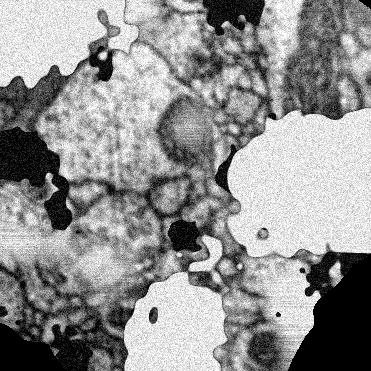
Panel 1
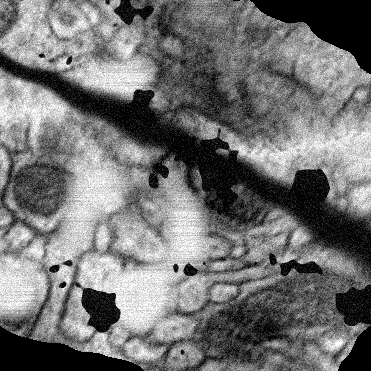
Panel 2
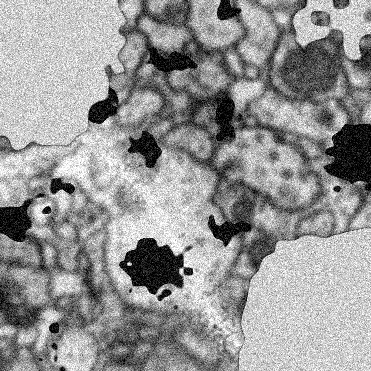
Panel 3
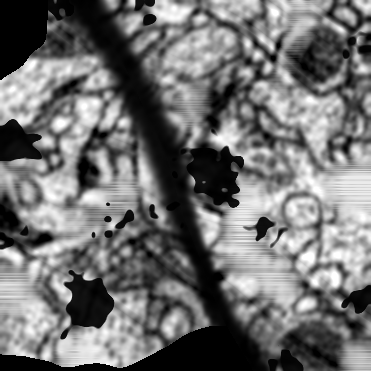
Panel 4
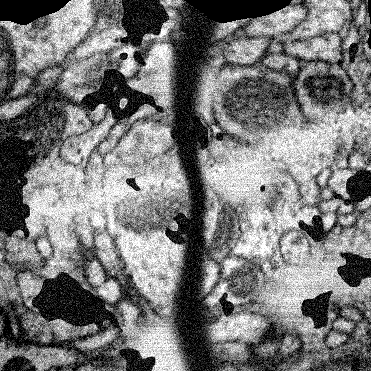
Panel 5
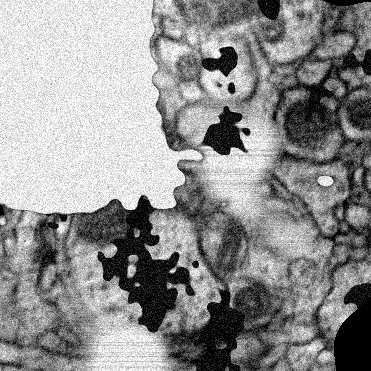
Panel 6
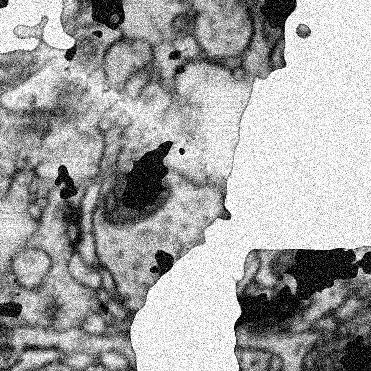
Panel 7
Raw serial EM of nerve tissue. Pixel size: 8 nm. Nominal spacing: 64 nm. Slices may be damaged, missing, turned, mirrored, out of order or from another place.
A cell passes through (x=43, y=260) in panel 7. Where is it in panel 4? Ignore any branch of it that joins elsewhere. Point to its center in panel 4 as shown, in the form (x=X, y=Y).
(x=29, y=193)

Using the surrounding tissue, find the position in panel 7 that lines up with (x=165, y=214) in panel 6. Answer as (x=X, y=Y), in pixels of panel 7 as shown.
(x=192, y=184)

